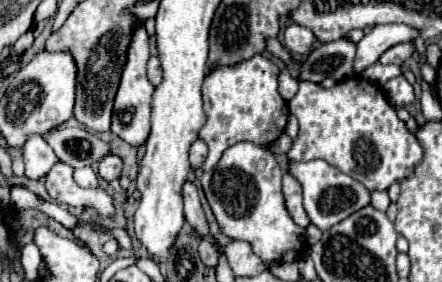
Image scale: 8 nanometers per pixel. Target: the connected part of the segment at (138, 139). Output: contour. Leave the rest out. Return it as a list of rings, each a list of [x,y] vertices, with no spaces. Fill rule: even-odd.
[[[142,22],[136,24],[130,46],[128,46],[128,56],[126,56],[126,66],[122,70],[120,86],[116,92],[114,100],[114,112],[112,112],[112,132],[126,140],[132,146],[140,146],[150,132],[150,98],[154,94],[154,86],[150,84],[146,76],[146,62],[150,58],[150,44],[148,44],[148,34]]]

